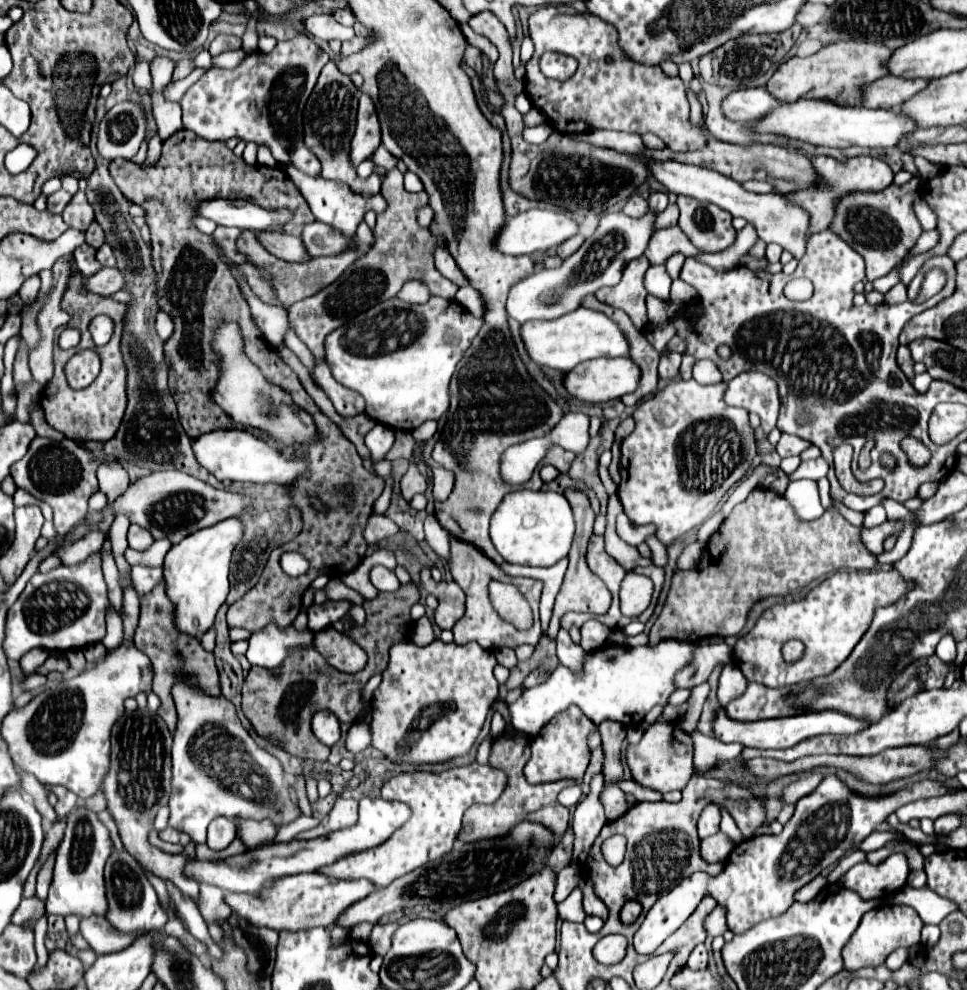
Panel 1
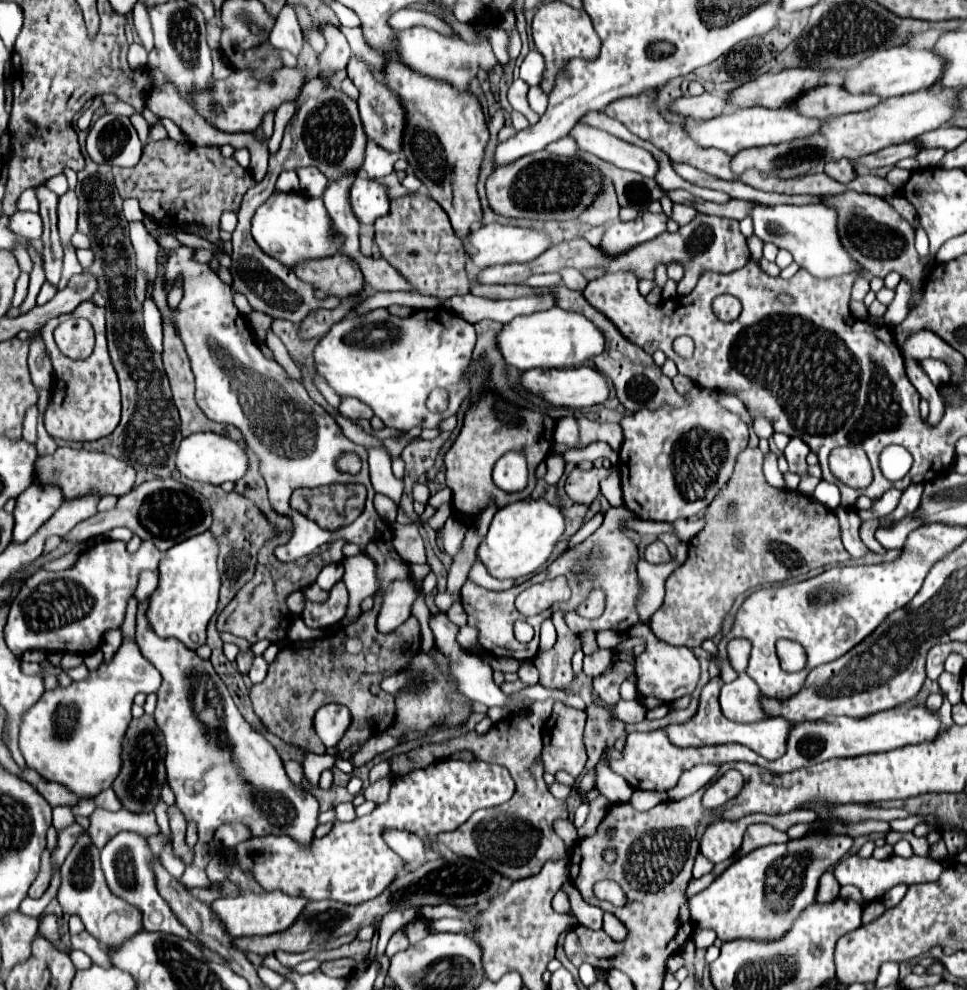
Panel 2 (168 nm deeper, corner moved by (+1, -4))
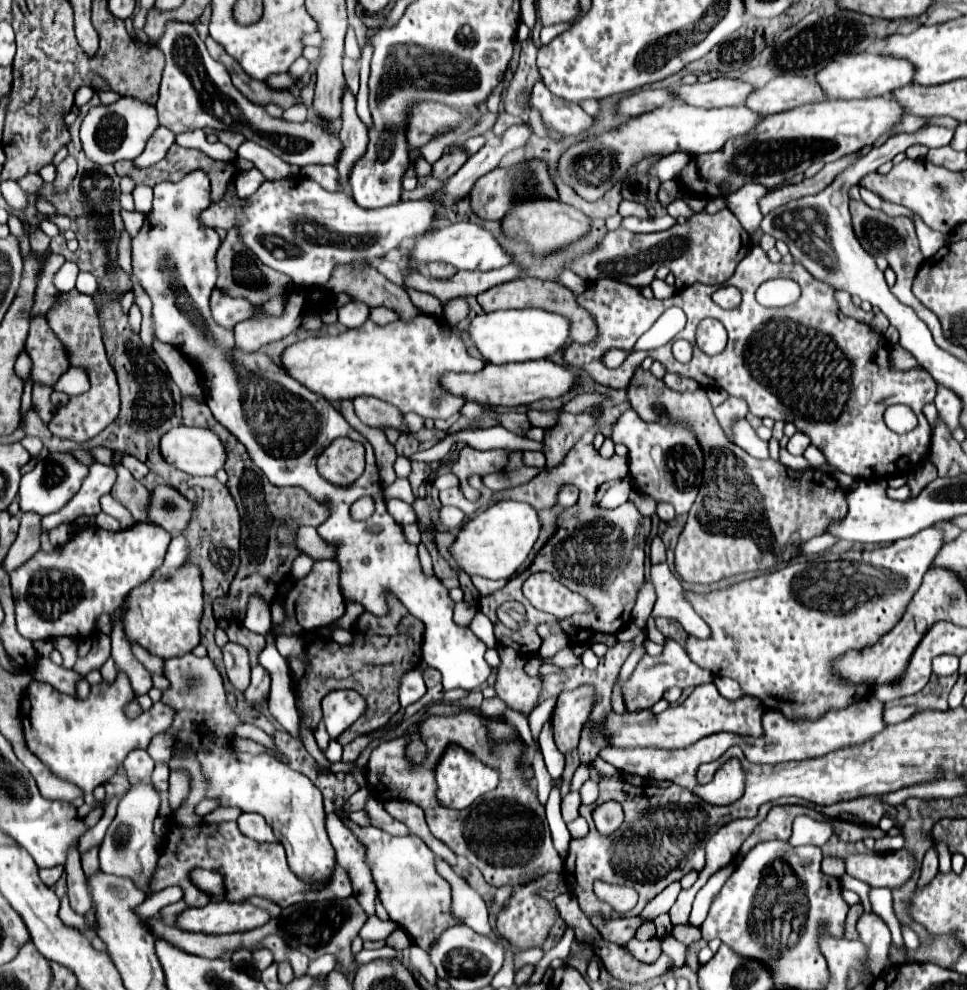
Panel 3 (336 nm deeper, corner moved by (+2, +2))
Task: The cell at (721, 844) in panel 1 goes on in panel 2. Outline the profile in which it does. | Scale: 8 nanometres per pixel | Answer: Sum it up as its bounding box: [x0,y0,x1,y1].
[693,853,713,879]

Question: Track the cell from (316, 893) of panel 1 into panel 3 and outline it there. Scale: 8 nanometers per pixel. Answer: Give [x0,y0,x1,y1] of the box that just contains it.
[176,901,270,933]

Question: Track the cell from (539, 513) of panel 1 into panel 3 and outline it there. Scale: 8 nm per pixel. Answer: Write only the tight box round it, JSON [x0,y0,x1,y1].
[450,501,540,579]

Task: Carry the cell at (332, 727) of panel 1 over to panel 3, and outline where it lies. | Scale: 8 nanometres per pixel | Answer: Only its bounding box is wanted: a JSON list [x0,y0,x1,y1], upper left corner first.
[322,691,366,739]

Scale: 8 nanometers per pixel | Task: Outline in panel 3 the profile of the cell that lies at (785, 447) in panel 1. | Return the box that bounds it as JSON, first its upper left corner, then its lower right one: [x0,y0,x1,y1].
[788,431,810,455]

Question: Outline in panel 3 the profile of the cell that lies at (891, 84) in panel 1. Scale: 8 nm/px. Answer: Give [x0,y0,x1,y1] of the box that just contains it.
[746,75,830,115]

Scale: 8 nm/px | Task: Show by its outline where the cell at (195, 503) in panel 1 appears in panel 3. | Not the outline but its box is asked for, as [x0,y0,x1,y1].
[146,483,196,535]

